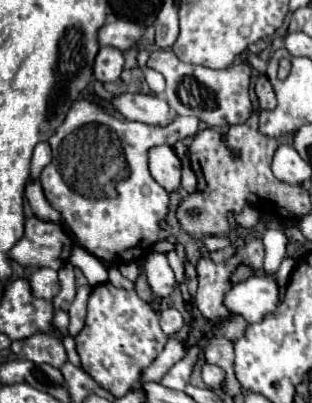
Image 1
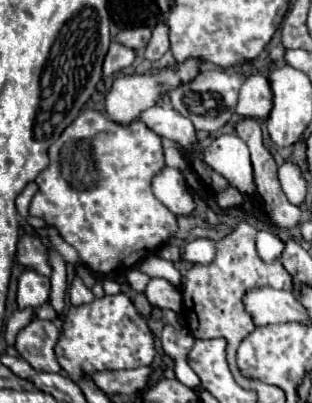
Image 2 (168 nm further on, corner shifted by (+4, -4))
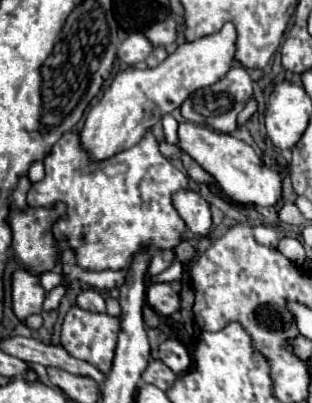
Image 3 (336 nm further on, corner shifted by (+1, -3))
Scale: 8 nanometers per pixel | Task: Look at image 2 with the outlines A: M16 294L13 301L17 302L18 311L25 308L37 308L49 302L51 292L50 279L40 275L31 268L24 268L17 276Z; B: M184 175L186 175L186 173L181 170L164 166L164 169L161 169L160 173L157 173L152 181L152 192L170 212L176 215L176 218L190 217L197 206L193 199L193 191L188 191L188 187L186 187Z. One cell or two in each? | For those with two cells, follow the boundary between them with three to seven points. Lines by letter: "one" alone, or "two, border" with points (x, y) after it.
A: one
B: one

